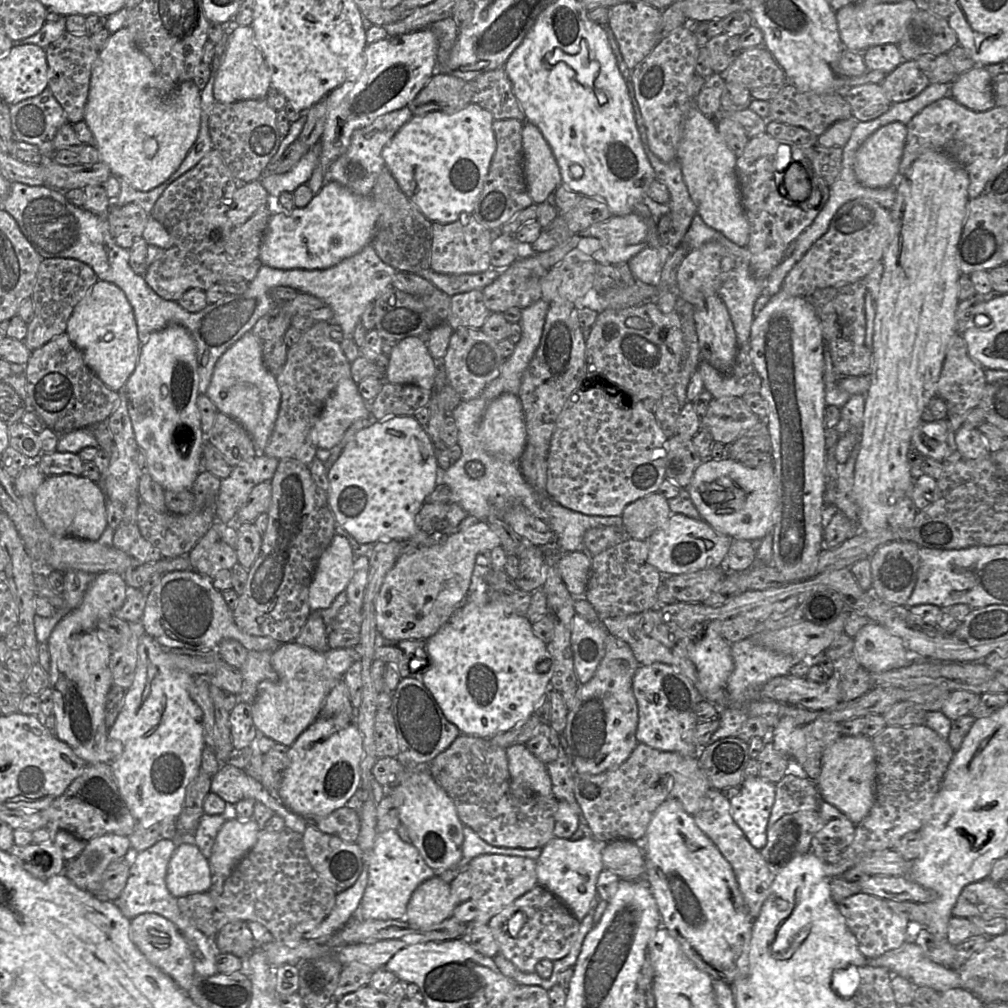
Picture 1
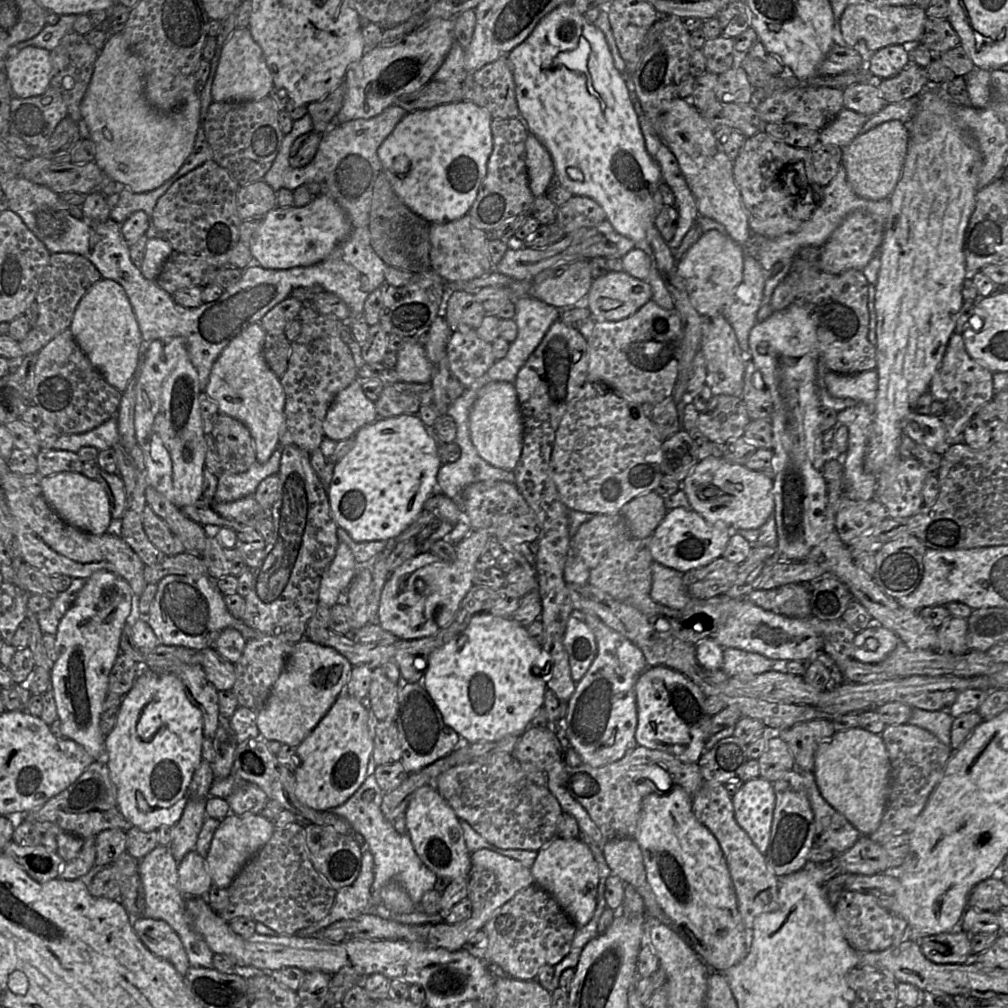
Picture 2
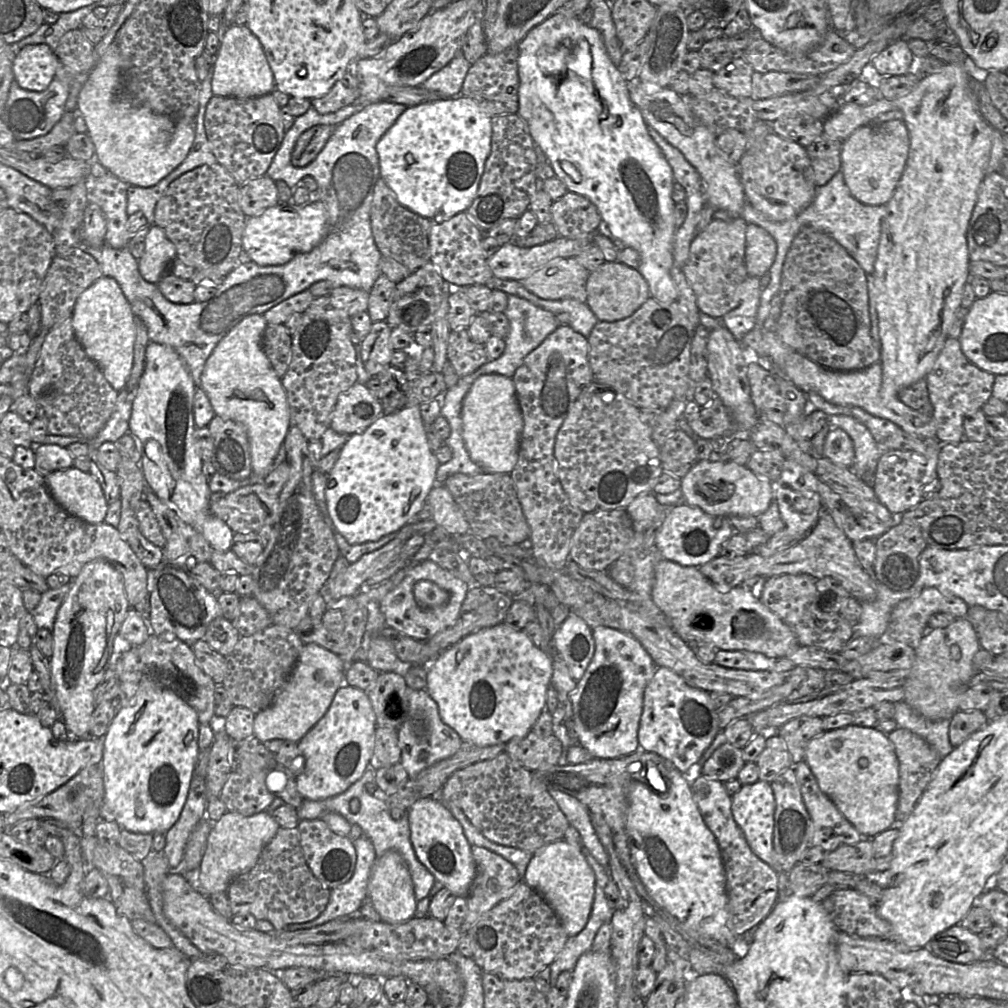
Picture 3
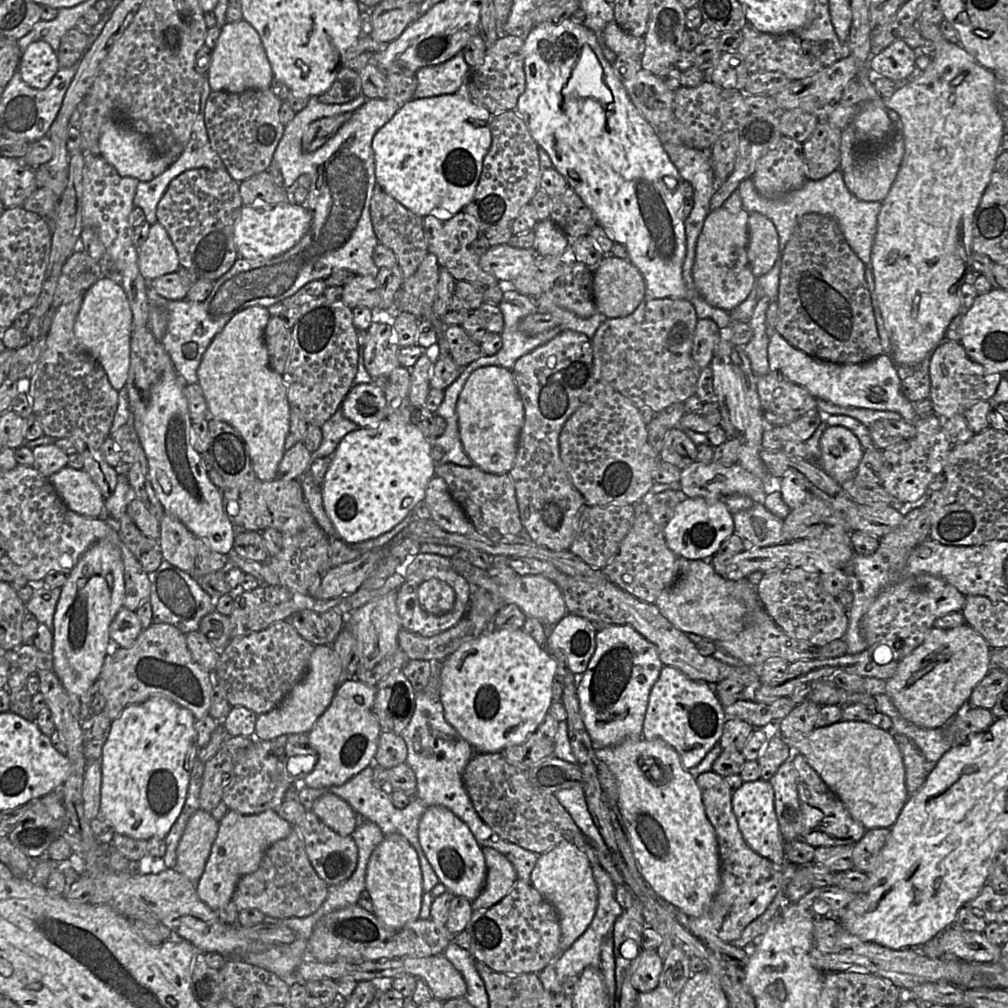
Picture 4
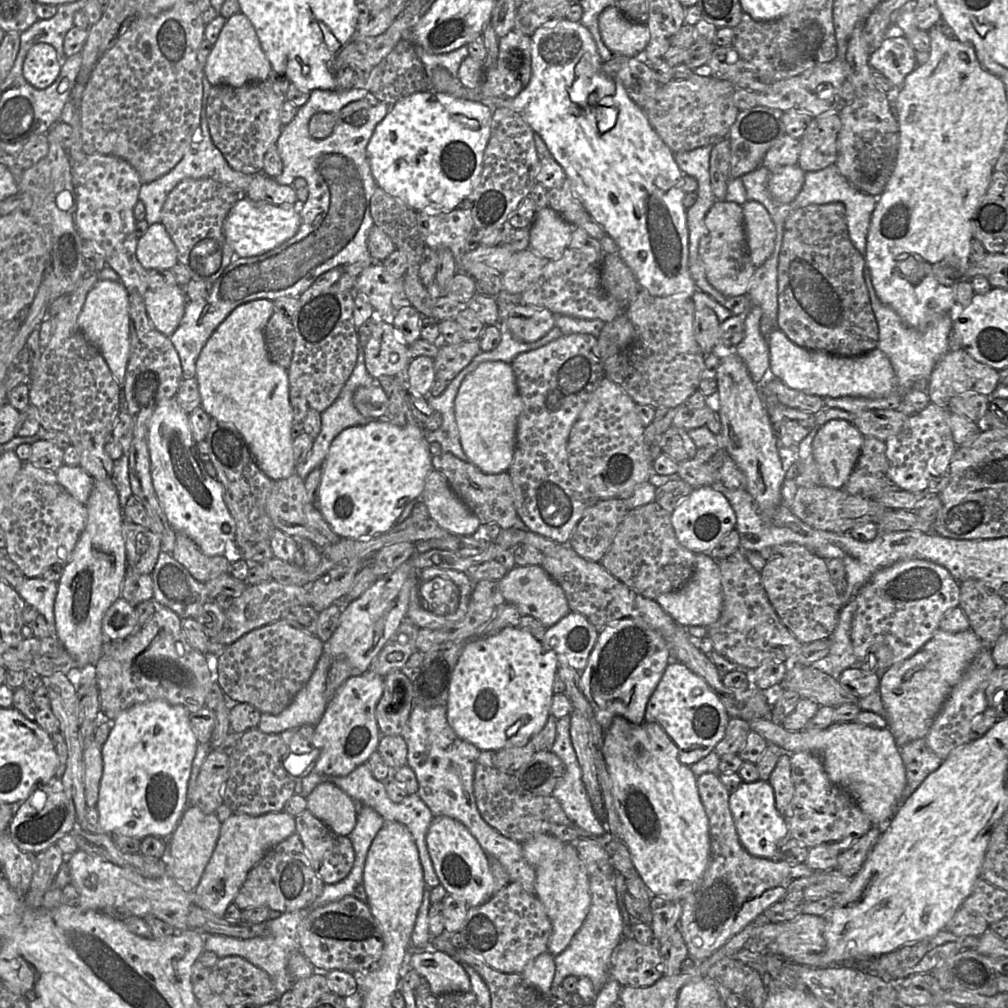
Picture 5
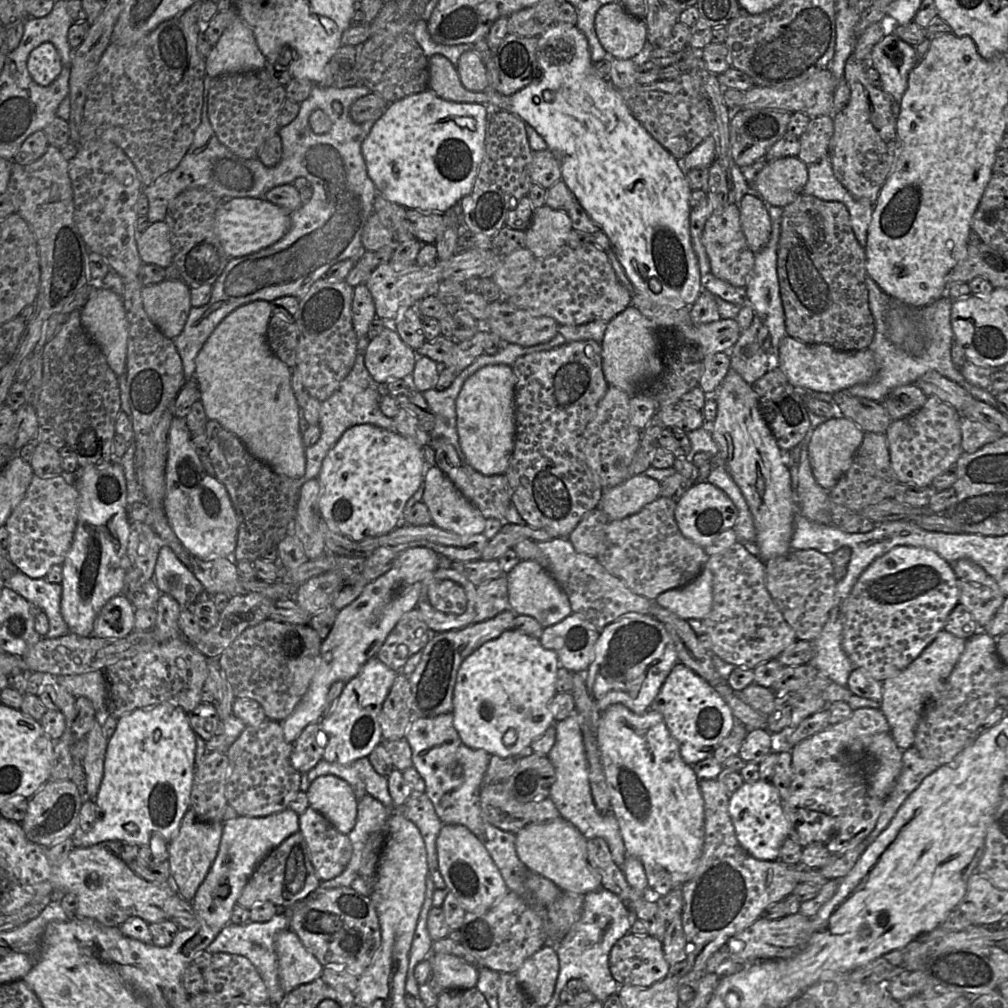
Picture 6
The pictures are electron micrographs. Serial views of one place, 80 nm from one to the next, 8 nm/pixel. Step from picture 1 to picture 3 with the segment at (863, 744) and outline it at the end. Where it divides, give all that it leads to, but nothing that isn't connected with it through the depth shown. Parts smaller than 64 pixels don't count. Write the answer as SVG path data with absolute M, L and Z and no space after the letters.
M854 724L824 731L806 747L805 760L821 791L865 838L895 826L899 763L887 734Z

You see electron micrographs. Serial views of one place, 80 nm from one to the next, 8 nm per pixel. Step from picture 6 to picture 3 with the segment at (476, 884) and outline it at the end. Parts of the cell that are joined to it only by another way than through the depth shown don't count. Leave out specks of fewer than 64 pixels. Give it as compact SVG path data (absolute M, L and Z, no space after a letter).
M435 797L417 800L408 813L410 839L419 861L457 896L466 896L476 876L476 863L462 825L452 812Z

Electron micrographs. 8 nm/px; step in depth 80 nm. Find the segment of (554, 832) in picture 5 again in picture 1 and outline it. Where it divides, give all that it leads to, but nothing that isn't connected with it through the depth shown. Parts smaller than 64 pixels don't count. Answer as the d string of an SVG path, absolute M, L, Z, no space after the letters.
M460 734L452 744L433 758L427 769L453 801L461 822L492 846L504 848L542 848L554 837L558 800L554 796L532 796L517 799L510 794L508 759L503 748L493 745L489 738Z

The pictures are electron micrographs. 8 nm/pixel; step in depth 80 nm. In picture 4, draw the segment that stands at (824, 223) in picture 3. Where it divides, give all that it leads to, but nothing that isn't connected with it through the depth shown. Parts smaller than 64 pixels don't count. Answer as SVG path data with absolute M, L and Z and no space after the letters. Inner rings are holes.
M839 169L820 180L807 179L800 189L777 198L765 198L760 195L751 178L740 182L738 192L745 211L748 213L759 212L773 222L776 231L779 233L780 255L783 255L785 246L799 218L808 213L818 213L834 218L853 252L865 265L871 265L871 252L882 204L881 202L865 202L857 199L846 187ZM760 296L752 317L748 322L753 332L751 340L743 346L743 349L750 360L751 368L756 377L765 375L769 370L768 345L769 335L766 329L766 312L770 305L766 296Z

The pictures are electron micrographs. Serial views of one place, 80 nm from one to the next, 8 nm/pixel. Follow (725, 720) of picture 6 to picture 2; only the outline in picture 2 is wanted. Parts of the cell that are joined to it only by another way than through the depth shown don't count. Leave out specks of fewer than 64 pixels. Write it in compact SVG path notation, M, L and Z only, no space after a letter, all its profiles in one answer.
M667 666L648 667L635 685L638 745L666 752L684 763L697 763L709 736L710 716L704 708L705 695L682 673Z

